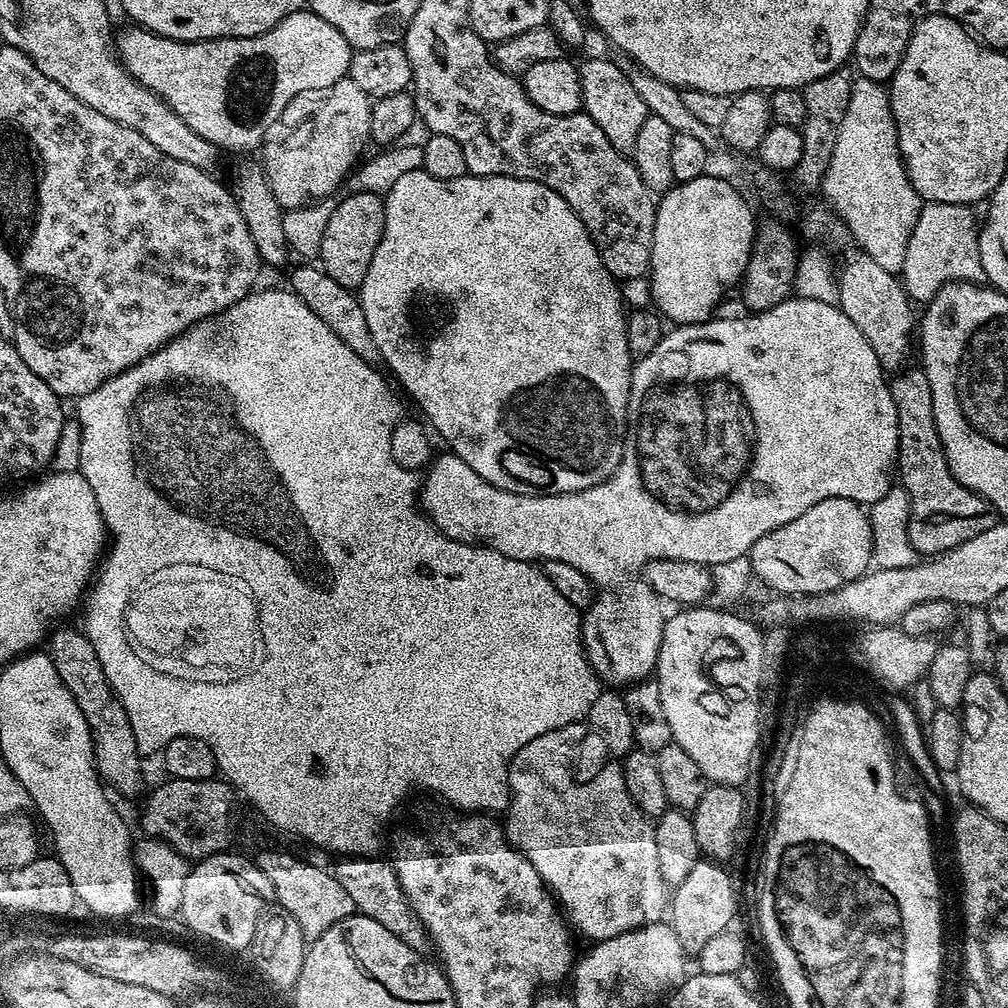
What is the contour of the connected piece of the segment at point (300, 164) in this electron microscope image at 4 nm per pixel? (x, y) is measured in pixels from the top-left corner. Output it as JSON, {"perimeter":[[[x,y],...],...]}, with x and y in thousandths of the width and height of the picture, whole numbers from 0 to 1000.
{"perimeter":[[[336,79],[318,99],[321,100],[311,109],[310,116],[300,120],[279,143],[273,143],[270,137],[261,140],[262,176],[279,207],[300,206],[328,195],[329,189],[340,179],[342,182],[343,176],[350,170],[361,142],[366,142],[370,100],[359,93],[350,79]]]}

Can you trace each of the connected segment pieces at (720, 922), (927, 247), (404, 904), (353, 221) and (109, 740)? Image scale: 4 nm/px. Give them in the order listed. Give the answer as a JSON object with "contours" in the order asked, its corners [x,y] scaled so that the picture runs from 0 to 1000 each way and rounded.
{"contours":[[[[696,851],[681,867],[681,875],[670,878],[665,889],[665,918],[672,928],[680,945],[692,946],[708,931],[708,927],[719,924],[730,909],[730,881],[722,870],[721,860]]],[[[958,202],[943,203],[942,208],[933,214],[933,222],[925,222],[922,226],[913,224],[907,230],[907,254],[913,257],[913,275],[909,282],[901,282],[899,289],[906,299],[920,300],[925,297],[937,282],[949,280],[972,280],[976,278],[974,256],[972,255],[972,226],[970,214]]],[[[337,851],[334,852],[337,854],[334,855],[333,861],[331,860],[331,867],[335,871],[335,875],[339,875],[343,887],[347,887],[347,892],[351,895],[356,908],[371,911],[371,915],[383,919],[383,923],[387,923],[387,927],[399,931],[399,935],[403,935],[403,938],[407,938],[412,944],[424,945],[427,940],[425,927],[417,918],[417,912],[409,906],[409,901],[405,898],[405,892],[401,890],[401,884],[393,871],[393,865],[390,864],[388,856],[377,852]]],[[[350,189],[348,193],[341,199],[338,197],[331,212],[327,212],[327,220],[323,220],[323,232],[319,232],[315,258],[320,269],[331,280],[346,288],[355,288],[363,276],[363,268],[367,268],[375,240],[379,240],[383,212],[381,198],[374,191]]],[[[78,622],[59,623],[51,628],[46,643],[54,657],[54,665],[58,665],[62,677],[65,677],[65,685],[73,688],[73,696],[77,696],[85,712],[85,720],[91,729],[91,753],[100,775],[119,790],[142,787],[143,770],[139,767],[141,747],[135,743],[129,712],[125,712],[125,704],[109,681],[105,665],[101,665],[101,657],[97,657],[97,649],[93,649],[93,641]]]]}

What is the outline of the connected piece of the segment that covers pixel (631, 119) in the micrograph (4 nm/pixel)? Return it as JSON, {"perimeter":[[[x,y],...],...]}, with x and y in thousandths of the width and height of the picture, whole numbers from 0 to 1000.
{"perimeter":[[[607,60],[574,61],[575,80],[577,81],[578,110],[583,112],[589,121],[593,121],[597,133],[605,137],[605,145],[620,153],[626,152],[629,141],[633,141],[633,129],[637,129],[637,121],[645,114],[641,101],[637,101],[633,89],[625,85],[625,77],[618,66]]]}

